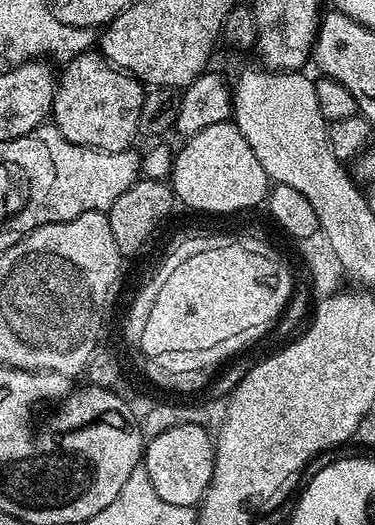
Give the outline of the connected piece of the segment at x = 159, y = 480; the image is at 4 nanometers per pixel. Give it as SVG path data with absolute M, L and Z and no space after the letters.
M184 421L162 433L152 434L143 449L143 467L151 487L155 487L163 503L175 503L175 507L197 507L205 498L211 483L213 464L217 458L215 437L204 429L204 424Z

